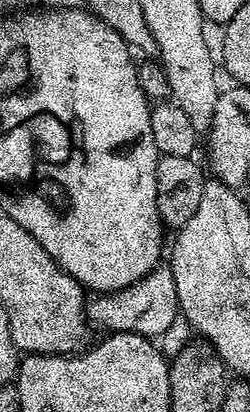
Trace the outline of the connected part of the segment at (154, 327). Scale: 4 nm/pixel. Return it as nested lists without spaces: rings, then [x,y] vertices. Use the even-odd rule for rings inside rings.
[[[161,264],[131,286],[119,291],[104,293],[86,303],[86,323],[92,329],[107,328],[109,332],[139,333],[141,336],[158,338],[179,318],[178,291],[172,267]]]

